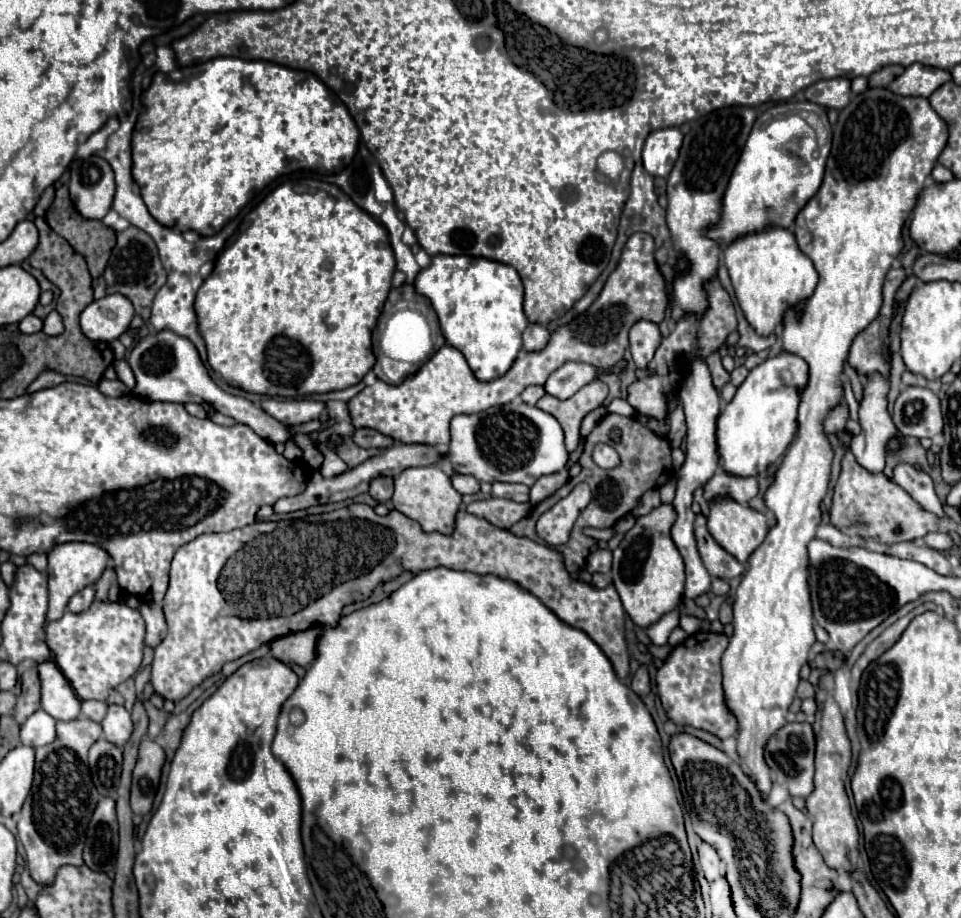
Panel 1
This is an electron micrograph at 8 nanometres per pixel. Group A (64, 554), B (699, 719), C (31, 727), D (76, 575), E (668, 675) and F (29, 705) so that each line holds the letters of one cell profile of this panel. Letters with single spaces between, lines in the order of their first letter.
A D
B E
C
F

